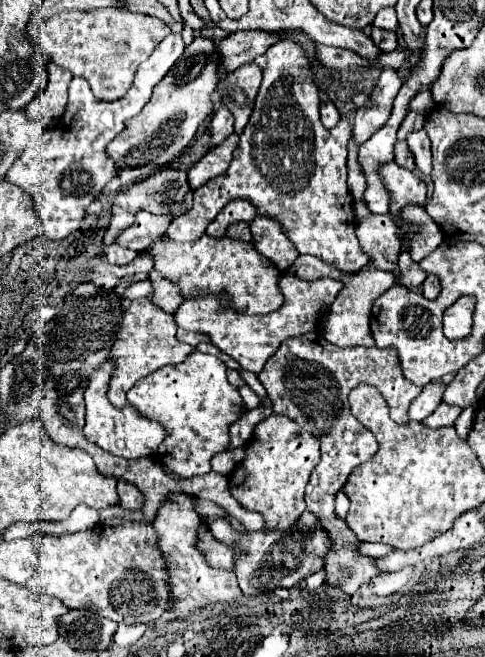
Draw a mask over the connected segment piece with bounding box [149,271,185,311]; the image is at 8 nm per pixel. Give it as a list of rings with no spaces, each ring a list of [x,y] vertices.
[[[155,271],[149,273],[149,279],[155,287],[155,293],[151,297],[151,301],[159,307],[165,307],[169,311],[175,311],[185,299],[181,299],[181,291],[177,291],[177,287],[173,287],[173,283],[169,283],[167,279],[161,279],[161,275],[157,275]]]

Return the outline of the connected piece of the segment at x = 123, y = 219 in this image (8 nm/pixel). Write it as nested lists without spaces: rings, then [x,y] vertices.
[[[161,169],[161,171],[155,171],[151,177],[131,185],[133,191],[119,191],[115,201],[113,201],[113,215],[111,215],[111,221],[109,221],[109,227],[105,231],[105,237],[103,237],[103,243],[105,245],[111,245],[115,243],[117,235],[131,227],[135,223],[135,215],[139,211],[149,211],[153,215],[169,215],[171,219],[175,217],[181,217],[183,213],[187,213],[185,209],[179,209],[179,205],[183,203],[185,195],[191,191],[189,187],[189,179],[187,179],[187,171],[179,171],[179,169]]]

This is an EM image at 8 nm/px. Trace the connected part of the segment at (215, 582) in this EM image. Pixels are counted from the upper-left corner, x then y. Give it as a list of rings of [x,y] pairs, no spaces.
[[[185,493],[169,495],[153,521],[153,527],[159,533],[159,549],[167,557],[167,573],[169,573],[169,585],[173,595],[173,607],[171,611],[195,611],[205,607],[207,603],[235,603],[243,597],[237,577],[233,571],[225,569],[213,569],[205,563],[203,553],[197,549],[197,527],[201,523],[201,517],[193,511],[193,497]]]

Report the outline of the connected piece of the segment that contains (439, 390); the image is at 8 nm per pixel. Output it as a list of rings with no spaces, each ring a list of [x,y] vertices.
[[[448,373],[444,375],[439,381],[433,381],[429,385],[423,387],[421,395],[411,403],[409,407],[409,417],[413,421],[423,421],[427,419],[441,403],[441,397],[443,397],[443,391],[445,387],[454,379],[456,373]]]

